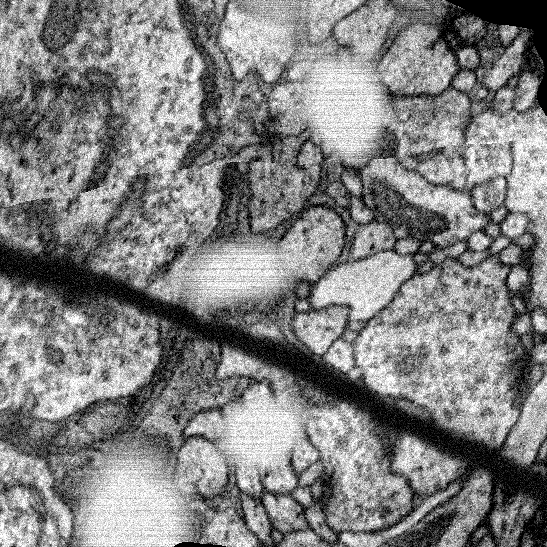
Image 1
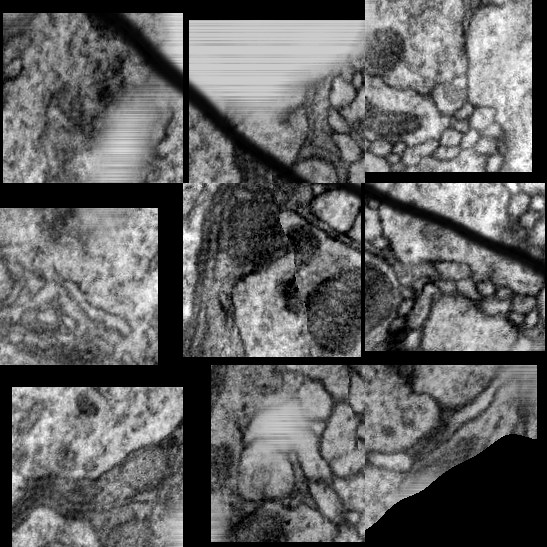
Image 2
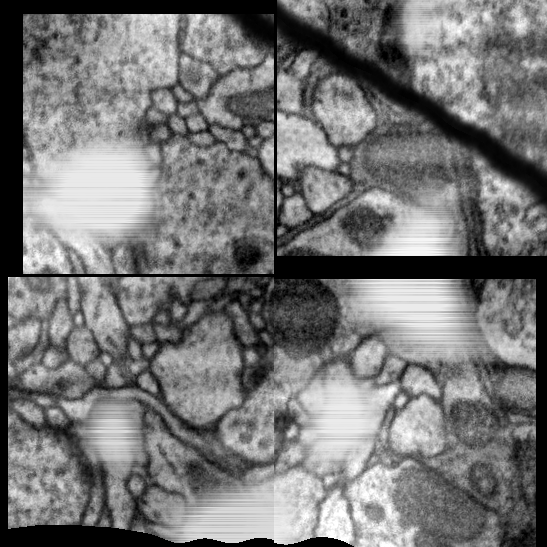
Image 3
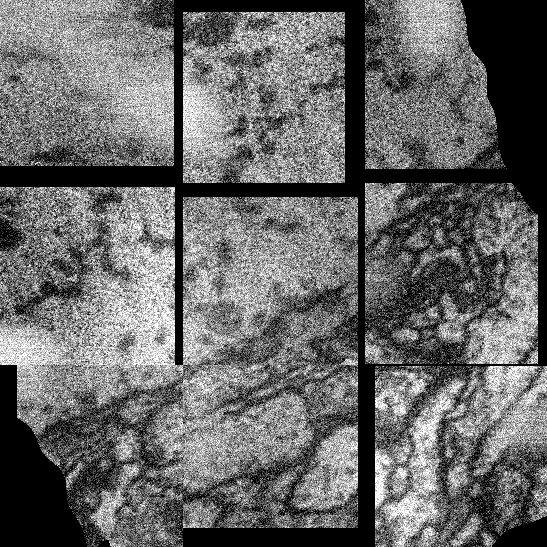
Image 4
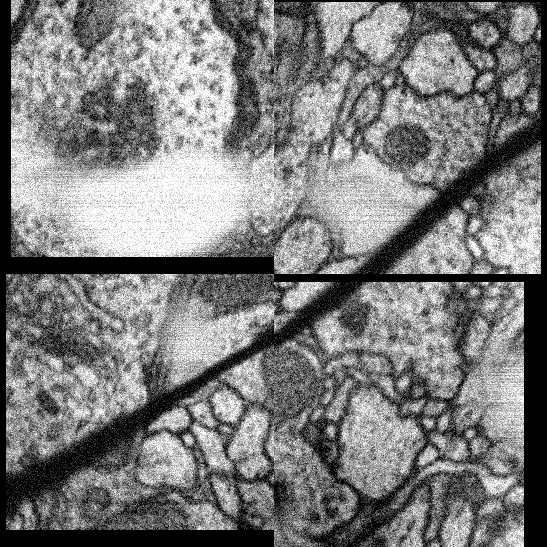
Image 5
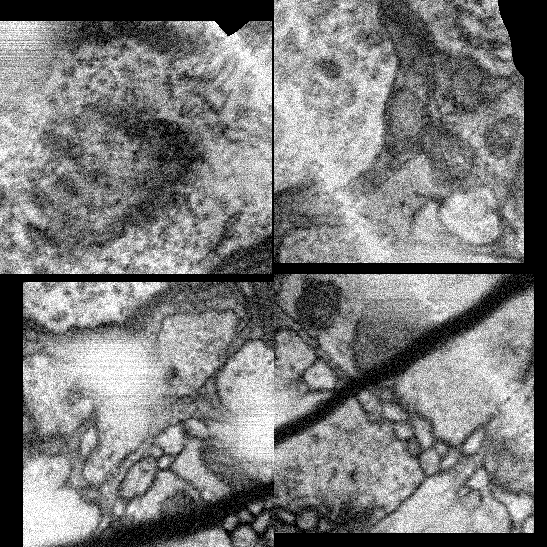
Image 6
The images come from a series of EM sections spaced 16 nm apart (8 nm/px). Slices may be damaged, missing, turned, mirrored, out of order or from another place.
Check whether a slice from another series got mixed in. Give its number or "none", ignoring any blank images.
4

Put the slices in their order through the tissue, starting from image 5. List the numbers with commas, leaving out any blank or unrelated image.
5, 3, 2, 6, 1

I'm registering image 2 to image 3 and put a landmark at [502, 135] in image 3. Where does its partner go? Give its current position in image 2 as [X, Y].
[140, 175]

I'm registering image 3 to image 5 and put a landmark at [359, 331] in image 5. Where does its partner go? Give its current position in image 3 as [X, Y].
[242, 266]

